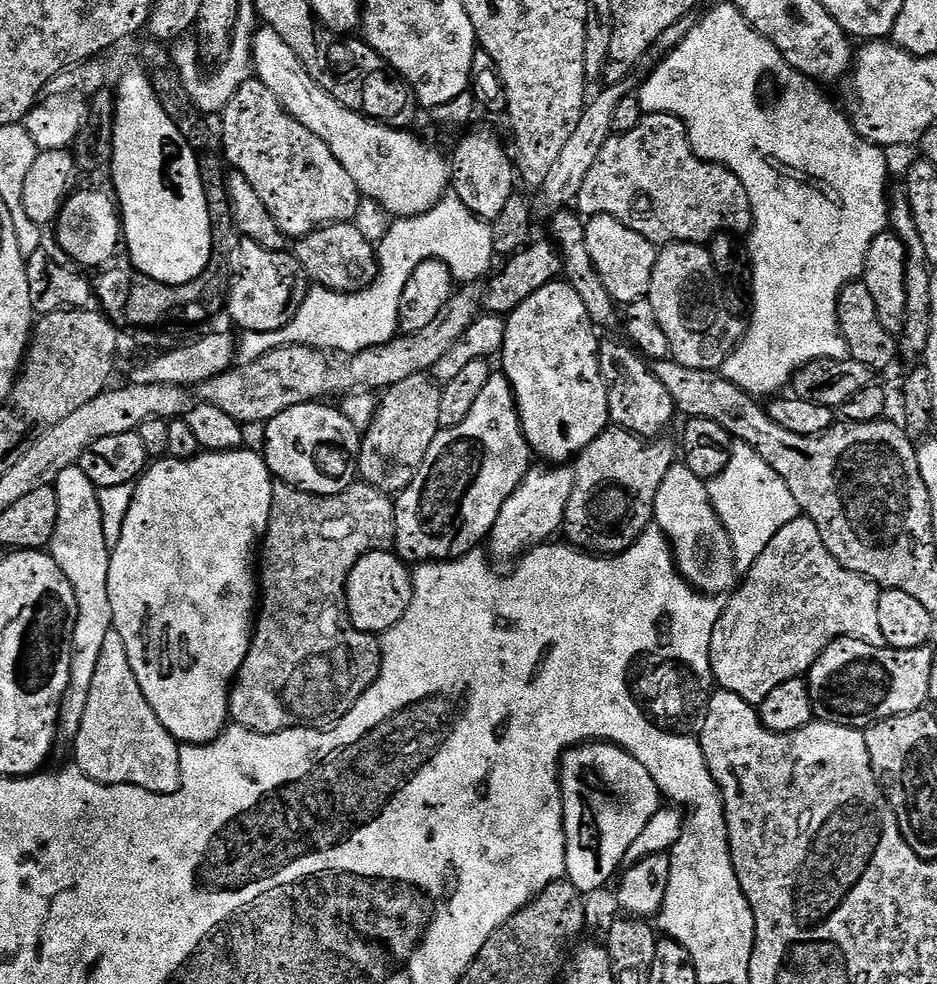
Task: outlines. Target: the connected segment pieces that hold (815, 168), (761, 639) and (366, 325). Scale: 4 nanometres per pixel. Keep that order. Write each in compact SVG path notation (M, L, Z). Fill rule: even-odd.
M728 2L728 4L720 4L717 8L712 8L704 17L699 21L698 19L693 23L692 29L686 34L686 38L682 41L673 52L667 53L663 57L664 60L660 65L657 66L656 72L652 72L648 76L648 81L638 89L638 95L640 97L640 105L642 110L646 114L653 112L668 112L671 116L676 116L686 126L688 131L688 137L692 143L692 149L694 154L699 160L709 160L711 164L721 164L722 167L730 169L734 174L734 178L738 178L738 182L742 182L742 186L746 186L746 194L750 194L750 206L752 207L752 231L750 233L750 239L752 239L752 248L750 244L750 277L752 276L752 304L756 309L752 312L752 321L749 319L746 324L746 331L743 340L740 341L740 345L733 350L730 354L730 358L726 358L726 362L719 368L721 376L725 376L730 382L734 382L739 388L744 389L745 392L751 392L753 394L760 394L760 391L767 386L768 380L772 380L775 376L785 376L785 378L791 378L804 367L805 364L809 364L812 360L847 360L849 359L848 347L846 342L840 336L840 327L838 326L838 318L836 317L836 299L838 294L844 288L844 285L849 282L856 282L861 279L864 275L864 263L866 262L866 254L870 250L870 246L874 242L874 238L878 238L888 228L888 194L890 191L890 183L888 184L888 160L886 157L885 149L878 147L877 144L872 144L869 140L863 140L861 136L856 132L856 128L852 125L851 119L847 115L844 116L819 92L821 89L817 87L815 83L809 82L805 77L794 74L792 67L782 58L782 54L773 46L773 44L766 38L762 38L762 34L758 34L752 27L746 22L746 18L736 8L735 3ZM764 76L777 76L780 79L780 84L784 89L780 92L780 97L776 100L776 105L773 108L763 108L760 105L760 83L763 82Z
M803 514L786 522L786 526L770 538L766 550L758 554L743 576L740 589L738 584L727 597L729 600L726 600L718 618L718 626L714 626L714 634L710 634L710 666L713 681L723 691L738 694L738 698L753 706L760 705L766 694L782 686L782 682L807 677L822 650L826 650L826 646L840 636L858 638L870 646L885 646L882 626L878 622L880 585L843 568L834 554L826 550L822 534L818 534L818 526L814 526L814 522Z
M446 194L430 210L426 210L417 216L406 216L391 221L388 233L378 240L378 271L376 281L361 292L332 292L329 288L313 287L307 298L302 302L296 317L282 330L277 332L253 332L243 341L242 352L245 357L255 358L265 356L272 348L286 348L290 344L302 344L309 348L331 350L336 354L351 354L364 352L367 348L377 348L396 339L400 323L398 322L398 302L402 302L402 290L406 290L406 282L410 282L410 276L418 266L427 260L441 260L452 271L453 281L468 280L464 282L476 282L479 276L489 275L488 267L494 261L492 250L492 229L489 221L480 220L470 210L462 198L455 194Z

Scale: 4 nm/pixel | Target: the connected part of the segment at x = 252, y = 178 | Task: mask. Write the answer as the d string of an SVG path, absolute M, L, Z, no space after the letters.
M249 78L244 85L230 98L230 102L224 107L222 113L224 119L224 156L232 163L231 167L254 186L258 198L262 198L266 210L278 222L280 229L289 238L309 236L318 228L325 228L328 224L346 224L355 221L356 211L360 208L362 197L354 178L342 170L342 162L334 158L330 146L318 134L310 134L302 122L298 122L266 90L261 80Z

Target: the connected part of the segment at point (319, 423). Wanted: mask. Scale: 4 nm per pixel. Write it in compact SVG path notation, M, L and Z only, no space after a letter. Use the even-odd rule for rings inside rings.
M313 402L290 406L290 410L282 410L273 420L263 425L264 448L262 455L268 463L273 477L279 483L289 484L303 492L315 496L333 496L342 494L350 485L357 483L360 467L360 437L361 429L348 416L343 416L336 408L331 408L328 402Z

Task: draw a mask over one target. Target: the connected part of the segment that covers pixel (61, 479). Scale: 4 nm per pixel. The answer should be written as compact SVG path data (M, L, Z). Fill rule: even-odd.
M80 467L67 468L58 474L54 485L58 498L58 522L54 526L50 554L54 562L58 562L58 570L66 574L66 582L74 586L74 598L78 602L78 618L74 626L74 642L70 654L70 686L64 695L64 701L60 707L59 731L75 738L78 734L78 726L82 722L82 713L86 710L86 698L90 696L90 682L94 680L94 669L98 666L98 657L102 654L102 645L106 634L114 631L112 626L112 611L110 610L110 558L112 550L106 542L106 534L102 531L102 506L98 506L98 491L94 482L86 478L86 474Z

